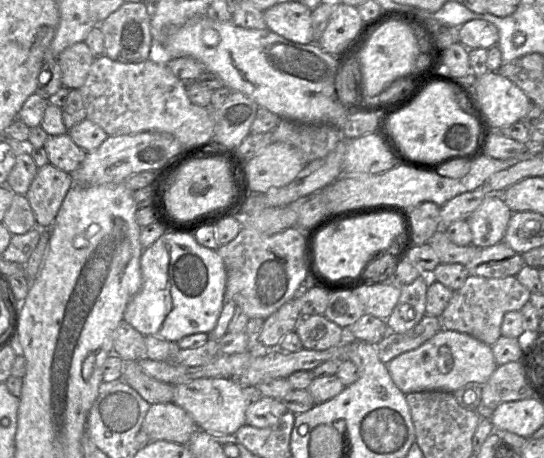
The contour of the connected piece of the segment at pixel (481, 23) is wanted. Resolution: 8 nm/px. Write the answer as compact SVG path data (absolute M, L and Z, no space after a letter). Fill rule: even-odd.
M474 19L458 28L459 42L468 49L489 49L499 40L497 27L486 20Z

